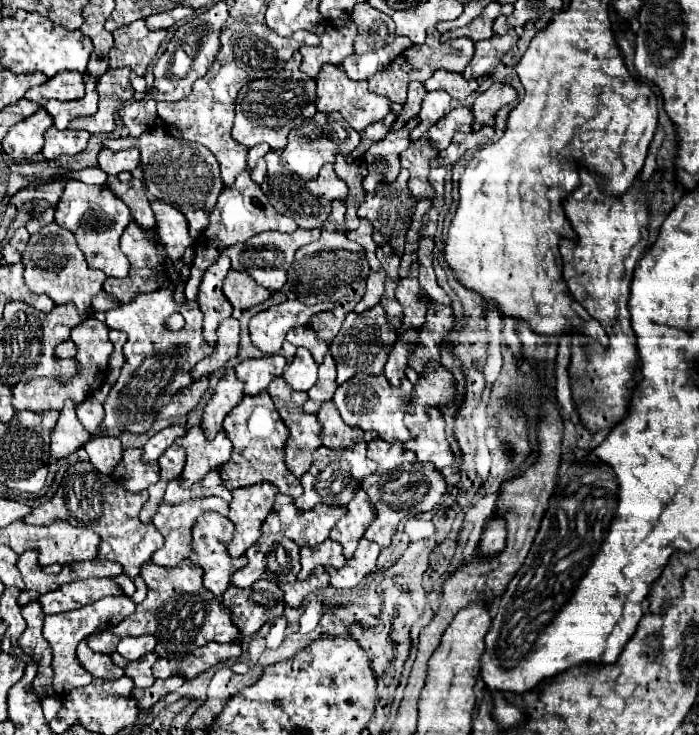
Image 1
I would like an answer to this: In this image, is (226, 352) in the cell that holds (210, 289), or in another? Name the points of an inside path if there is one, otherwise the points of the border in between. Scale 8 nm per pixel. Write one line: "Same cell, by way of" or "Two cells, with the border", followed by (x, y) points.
Two cells, with the border (215, 344), (216, 341), (218, 341), (217, 330), (219, 329), (219, 326), (222, 324), (222, 321), (225, 321), (227, 318), (231, 317)

